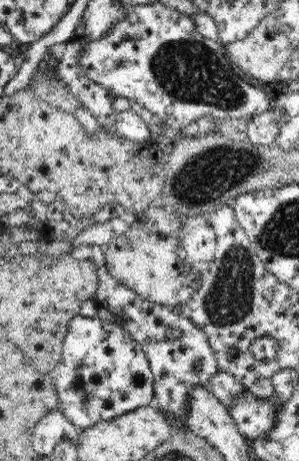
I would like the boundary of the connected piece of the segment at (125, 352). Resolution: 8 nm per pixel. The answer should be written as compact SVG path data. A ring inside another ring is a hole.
M76 315L63 341L61 361L50 372L63 415L79 429L153 405L154 375L142 348L116 323Z

